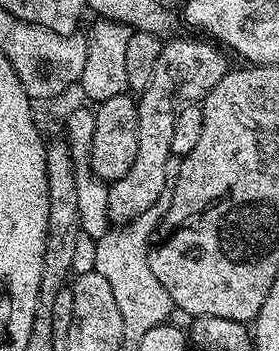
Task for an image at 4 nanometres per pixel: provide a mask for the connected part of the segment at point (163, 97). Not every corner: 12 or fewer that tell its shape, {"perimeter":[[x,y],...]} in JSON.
{"perimeter":[[164,42],[138,96],[137,157],[110,184],[126,225],[169,187],[175,113],[229,69],[222,46]]}

